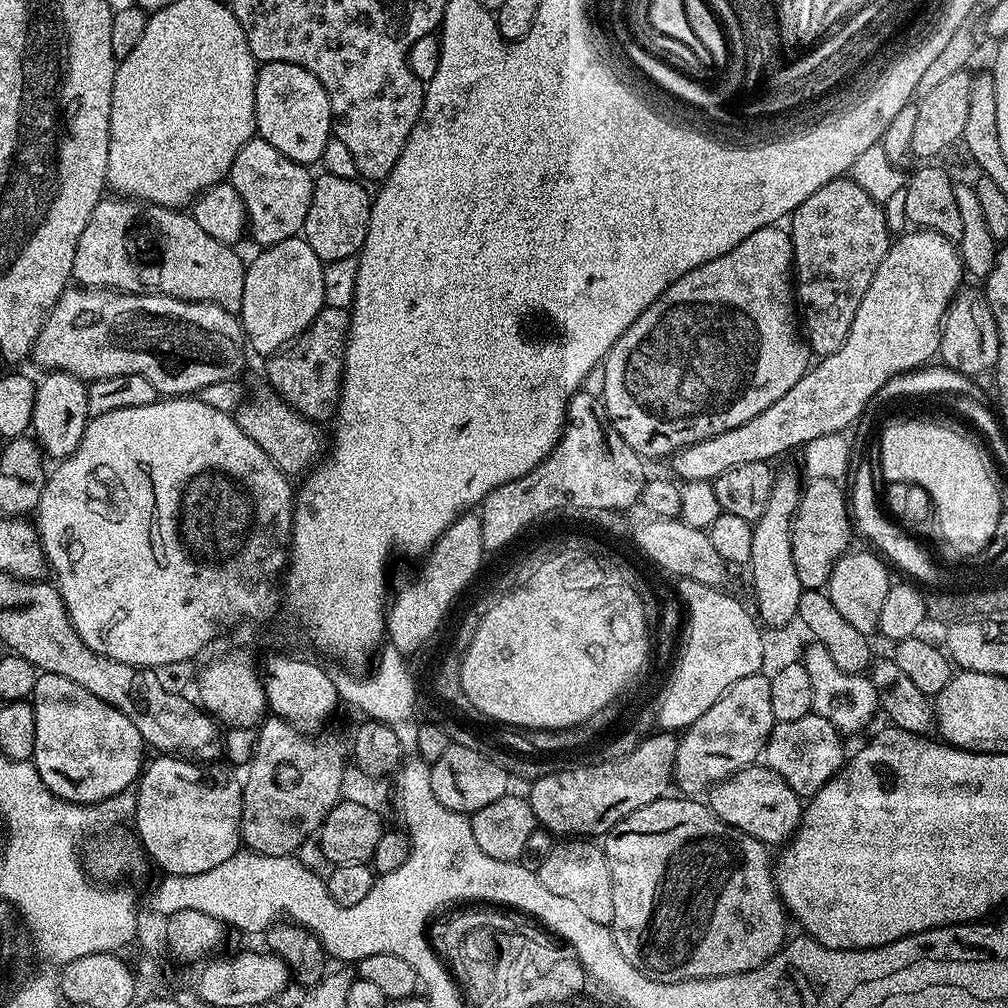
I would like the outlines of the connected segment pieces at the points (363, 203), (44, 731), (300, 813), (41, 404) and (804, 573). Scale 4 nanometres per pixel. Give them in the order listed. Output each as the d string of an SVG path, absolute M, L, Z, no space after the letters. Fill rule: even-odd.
M324 172L315 177L310 198L310 210L306 214L302 239L322 261L341 260L356 256L363 249L370 226L373 197L363 188L359 179L347 180Z
M49 672L37 675L30 703L34 710L34 754L31 762L38 770L42 782L58 798L70 804L102 804L111 796L129 791L137 783L146 764L146 745L138 727L130 722L126 714L95 697L90 690L72 682L70 678Z
M268 718L259 725L256 734L256 745L254 746L254 754L252 761L246 766L248 777L243 777L242 783L244 786L244 801L242 802L242 818L240 819L240 839L243 847L247 851L257 856L290 856L299 853L299 848L307 842L308 839L315 837L319 833L321 826L324 824L324 819L330 814L330 810L334 805L340 803L344 788L344 760L346 764L346 748L339 744L336 740L311 740L311 735L305 734L301 729L298 729L289 724L286 720L279 718Z
M52 370L36 386L34 410L32 414L31 435L42 449L45 457L59 462L69 456L82 442L82 434L90 419L88 411L88 390L85 381L71 376L68 372Z
M811 478L807 483L803 485L800 501L792 516L792 554L801 589L820 590L827 585L834 565L849 551L854 525L845 489L840 489L837 481Z

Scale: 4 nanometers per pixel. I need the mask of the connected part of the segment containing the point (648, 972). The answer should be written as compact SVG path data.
M661 798L634 810L634 814L622 818L622 822L614 825L602 840L602 849L605 858L608 860L609 872L612 875L614 916L610 927L618 950L622 950L626 962L634 965L644 977L667 984L677 984L687 980L709 980L715 976L733 976L762 966L771 956L776 955L784 947L786 937L789 935L788 920L790 924L789 913L785 909L784 901L780 898L778 876L774 871L774 860L773 857L772 860L768 857L769 845L742 830L730 827L726 822L722 822L712 813L712 809L707 803L701 802L699 804L696 801L699 799L668 799Z

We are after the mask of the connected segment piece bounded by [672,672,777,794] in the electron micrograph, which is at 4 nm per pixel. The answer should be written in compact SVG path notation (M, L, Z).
M755 672L750 678L738 678L698 722L683 729L672 771L675 787L680 787L684 794L704 794L733 772L755 765L775 724L777 720L770 707L769 677Z

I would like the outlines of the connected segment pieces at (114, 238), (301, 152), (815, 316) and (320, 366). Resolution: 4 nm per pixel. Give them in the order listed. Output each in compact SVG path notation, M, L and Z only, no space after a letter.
M108 194L100 199L98 206L94 206L94 214L90 214L90 222L86 222L86 230L78 238L72 280L89 290L111 290L133 296L173 296L196 304L216 304L227 312L239 313L246 260L236 253L237 249L218 242L218 238L210 238L194 217L180 208L148 204L141 216L140 208L141 201L123 194Z
M290 62L261 63L256 69L256 130L259 139L305 166L323 161L326 142L333 139L330 98L310 70Z
M851 178L827 180L826 183L802 206L798 206L790 217L790 235L792 237L792 262L794 265L794 296L798 301L798 316L802 321L802 332L806 343L817 357L823 358L834 354L846 342L854 314L870 290L870 282L886 258L890 233L884 217L883 207Z
M325 307L295 341L267 361L268 380L277 396L307 420L325 422L340 410L340 389L344 382L344 351L352 330L349 309Z

